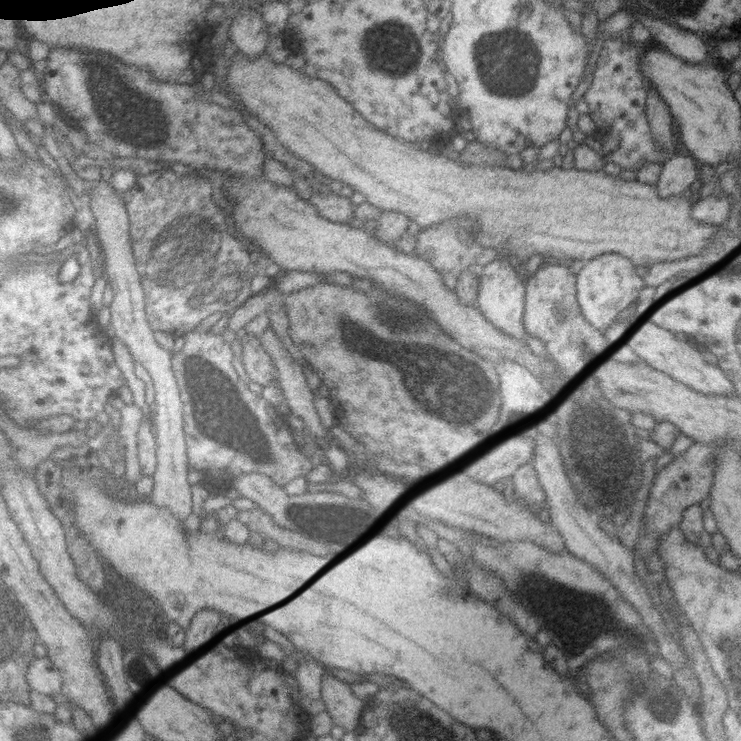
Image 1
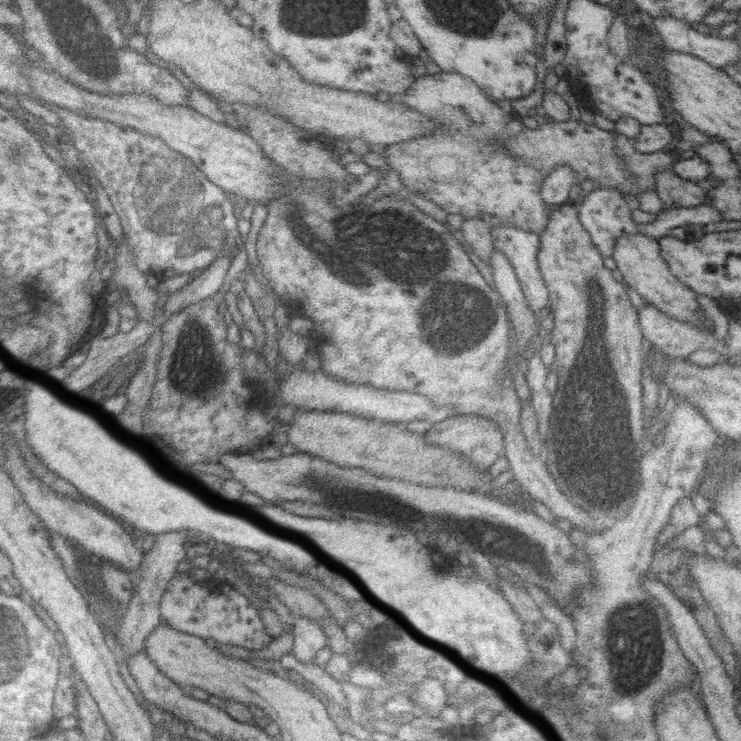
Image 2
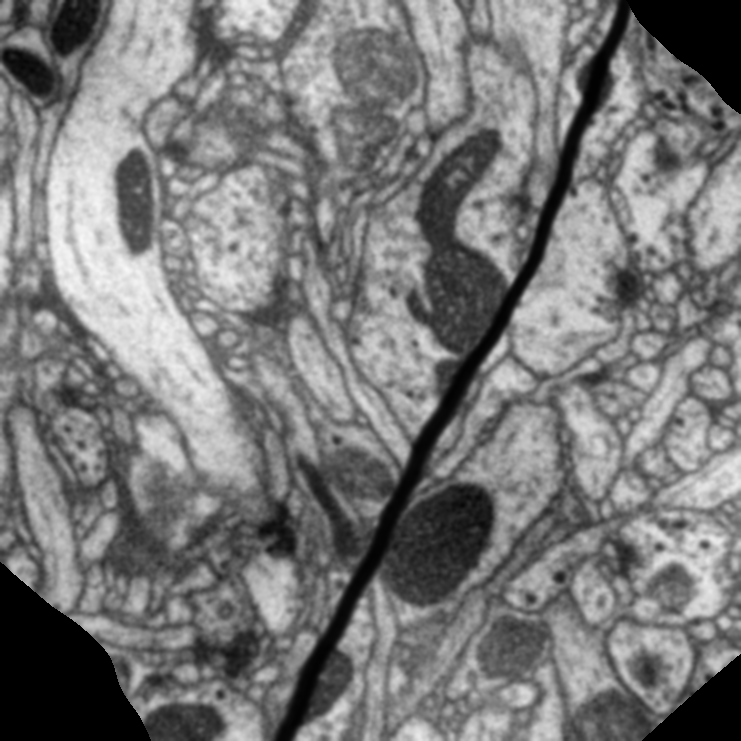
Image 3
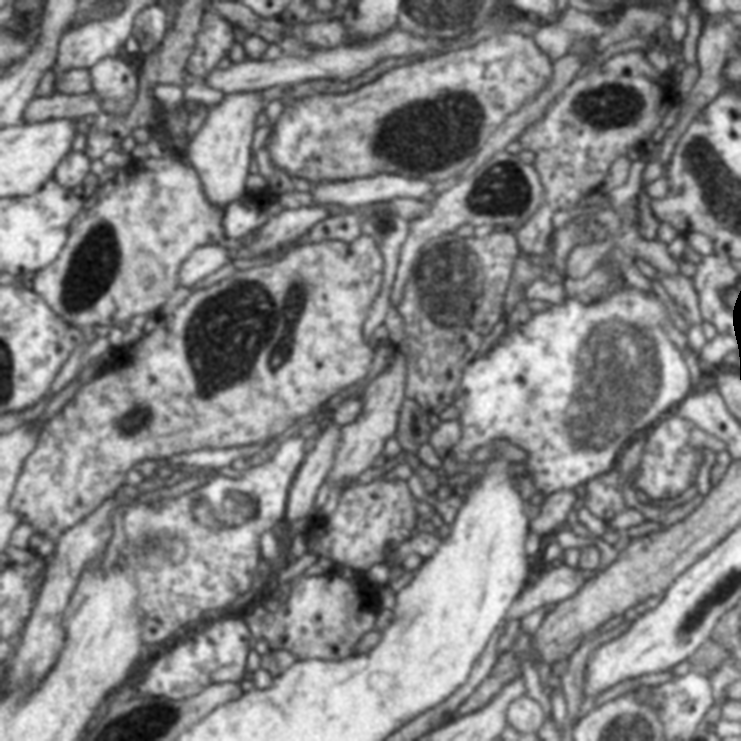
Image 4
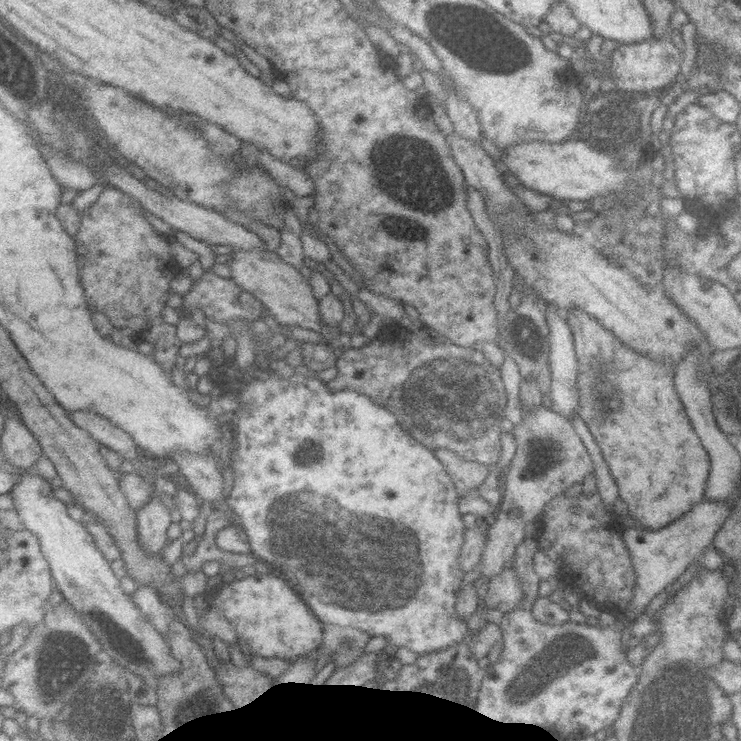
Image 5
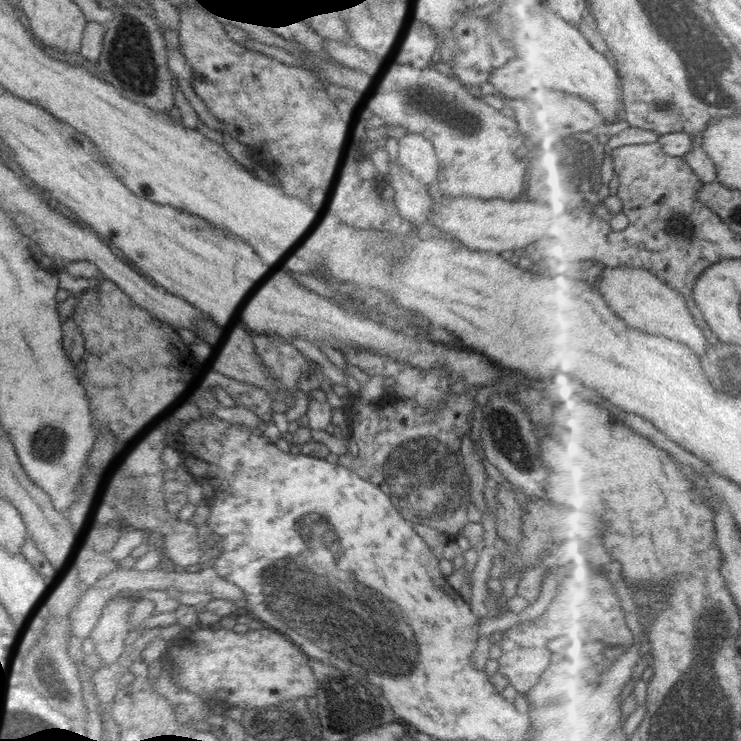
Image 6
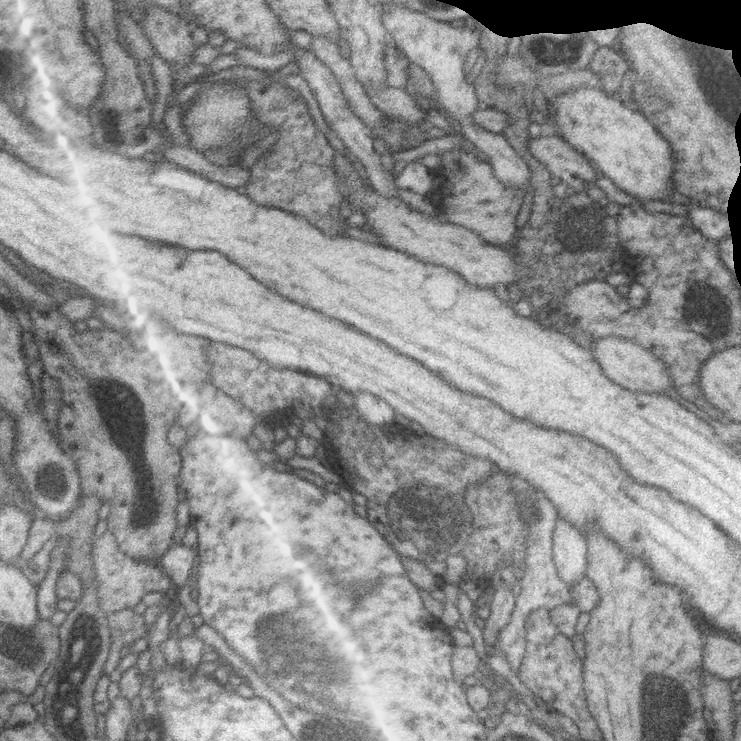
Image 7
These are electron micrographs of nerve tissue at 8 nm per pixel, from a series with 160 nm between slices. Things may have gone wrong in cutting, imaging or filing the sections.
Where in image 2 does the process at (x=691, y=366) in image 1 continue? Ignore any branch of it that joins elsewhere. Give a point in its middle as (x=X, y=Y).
(x=638, y=258)

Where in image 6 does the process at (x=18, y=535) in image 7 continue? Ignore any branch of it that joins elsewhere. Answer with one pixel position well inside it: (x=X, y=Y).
(x=5, y=523)

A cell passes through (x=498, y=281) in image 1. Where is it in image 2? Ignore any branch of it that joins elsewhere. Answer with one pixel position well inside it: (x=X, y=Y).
(x=519, y=246)

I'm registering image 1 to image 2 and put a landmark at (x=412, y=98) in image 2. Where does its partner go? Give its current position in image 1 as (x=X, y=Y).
(x=451, y=158)

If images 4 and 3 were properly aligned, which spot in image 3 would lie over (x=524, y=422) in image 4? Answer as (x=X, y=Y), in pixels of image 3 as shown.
(x=195, y=421)

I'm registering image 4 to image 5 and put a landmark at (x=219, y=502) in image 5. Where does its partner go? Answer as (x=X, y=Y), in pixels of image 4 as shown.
(x=561, y=514)

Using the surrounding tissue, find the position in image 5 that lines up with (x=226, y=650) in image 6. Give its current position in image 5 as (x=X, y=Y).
(x=238, y=594)

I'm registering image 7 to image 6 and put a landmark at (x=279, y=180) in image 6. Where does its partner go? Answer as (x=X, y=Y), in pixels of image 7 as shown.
(x=246, y=189)

